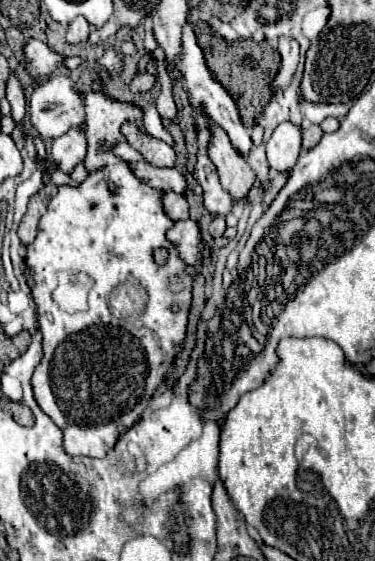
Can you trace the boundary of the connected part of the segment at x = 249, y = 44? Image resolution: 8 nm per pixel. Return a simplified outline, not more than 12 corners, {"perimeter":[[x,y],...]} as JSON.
{"perimeter":[[196,24],[208,68],[254,126],[274,94],[278,52]]}

